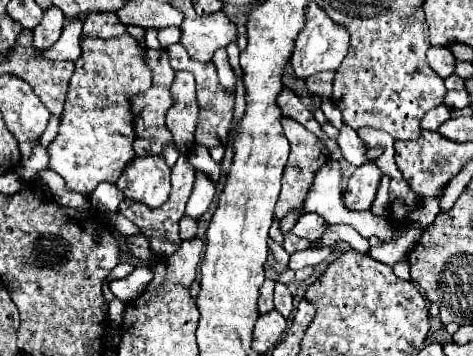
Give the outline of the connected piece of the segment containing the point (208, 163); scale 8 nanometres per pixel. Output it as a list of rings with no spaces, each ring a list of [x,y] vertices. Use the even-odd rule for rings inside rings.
[[[196,146],[194,152],[188,156],[188,160],[190,160],[190,164],[196,170],[206,172],[212,178],[212,182],[218,182],[218,178],[220,178],[220,166],[210,158],[210,152],[208,152],[206,146]]]

